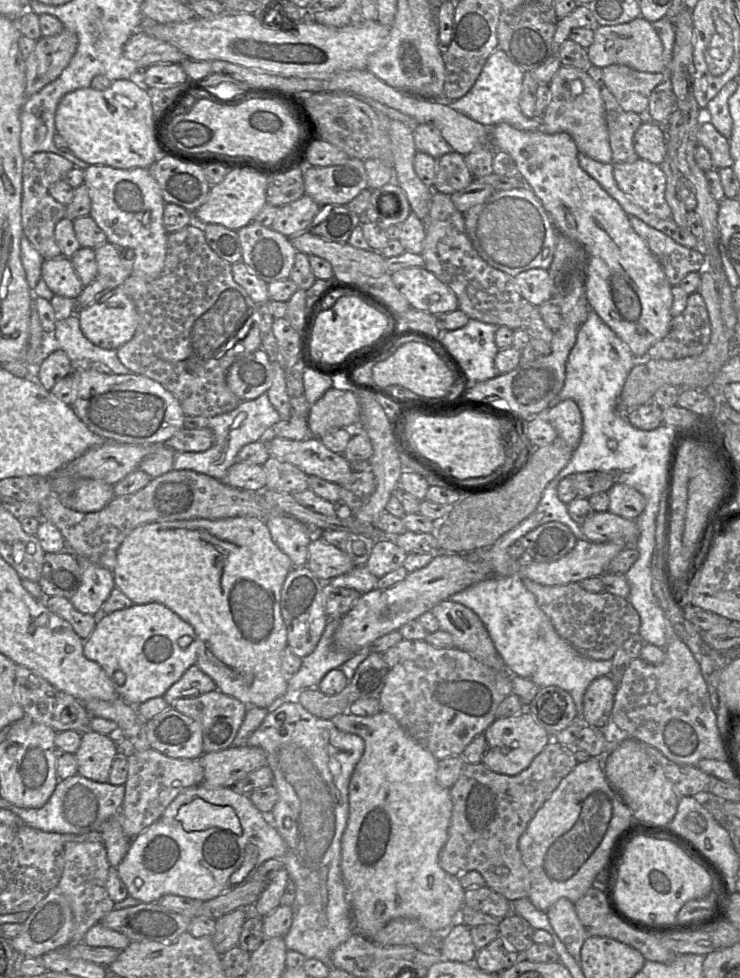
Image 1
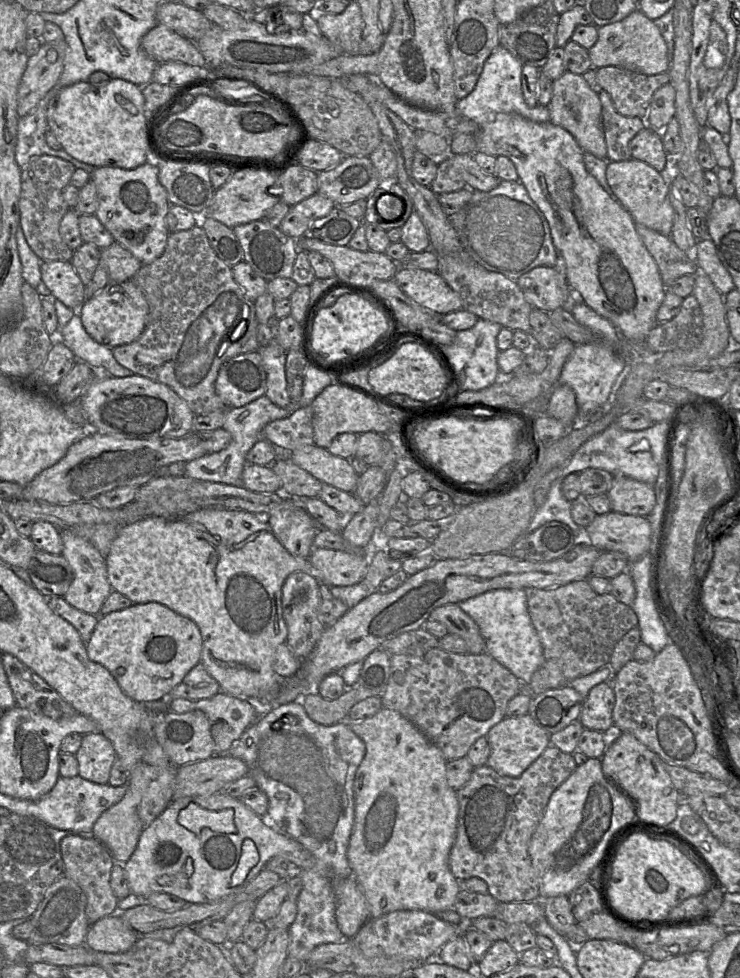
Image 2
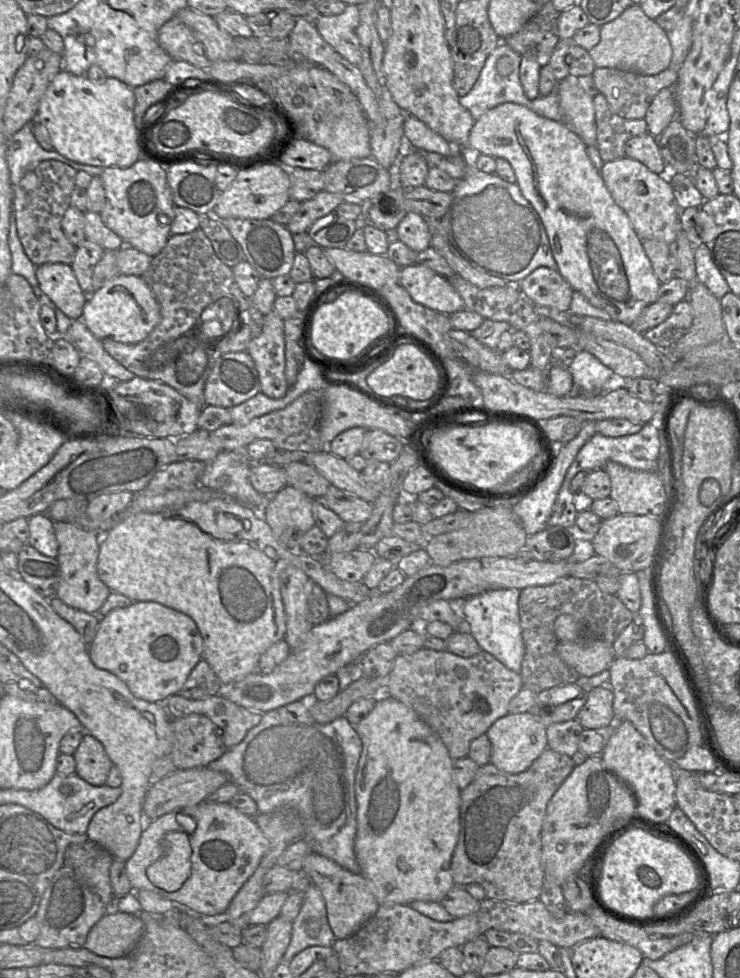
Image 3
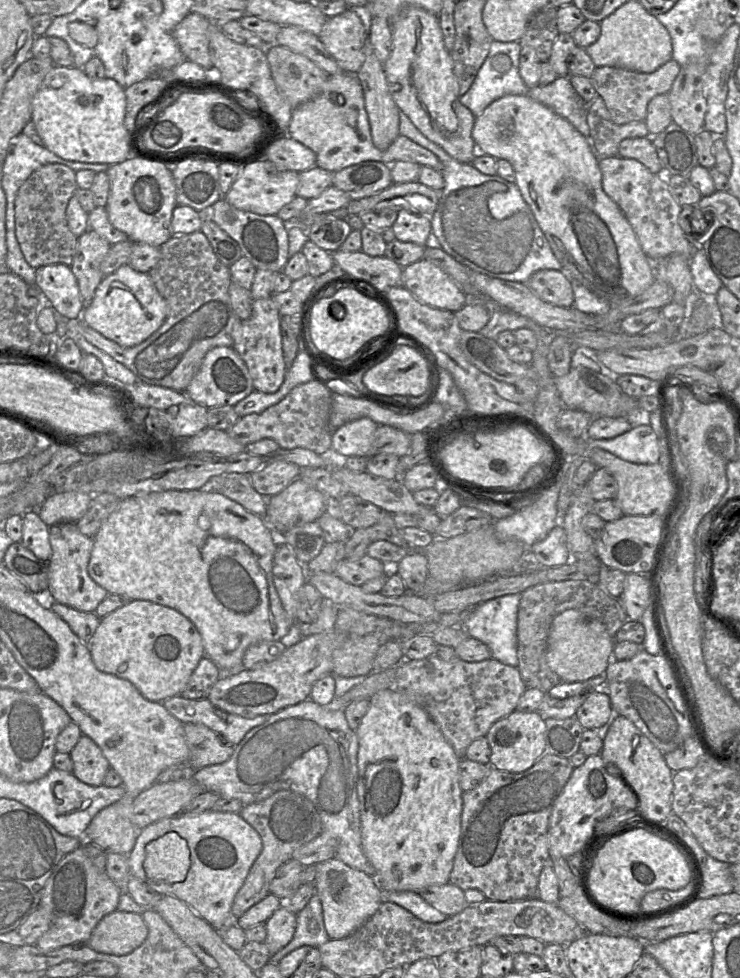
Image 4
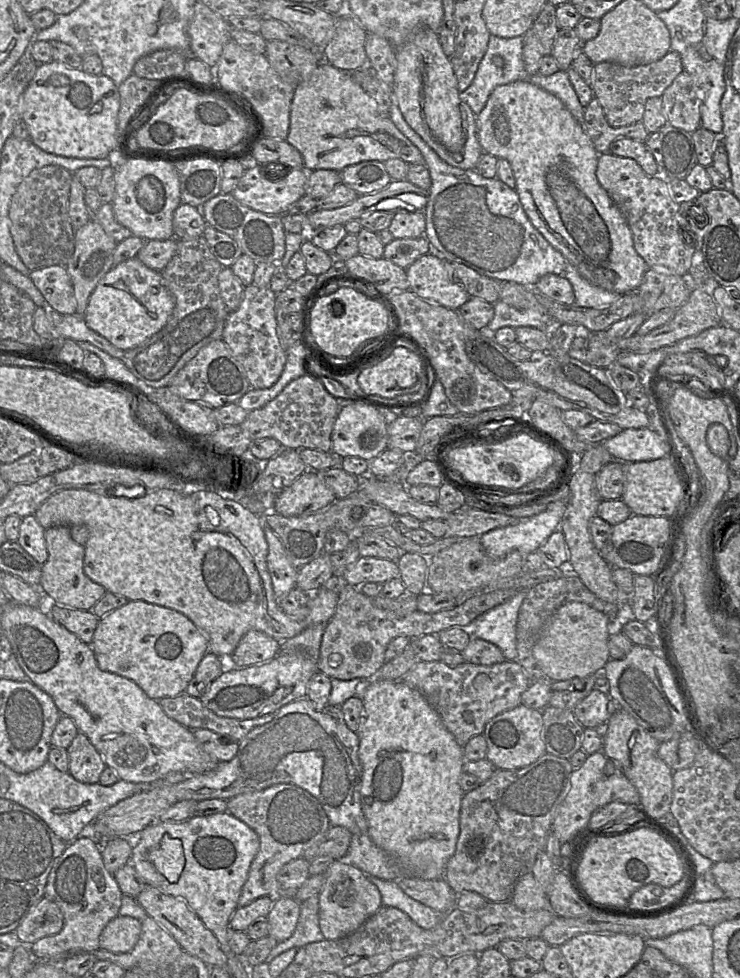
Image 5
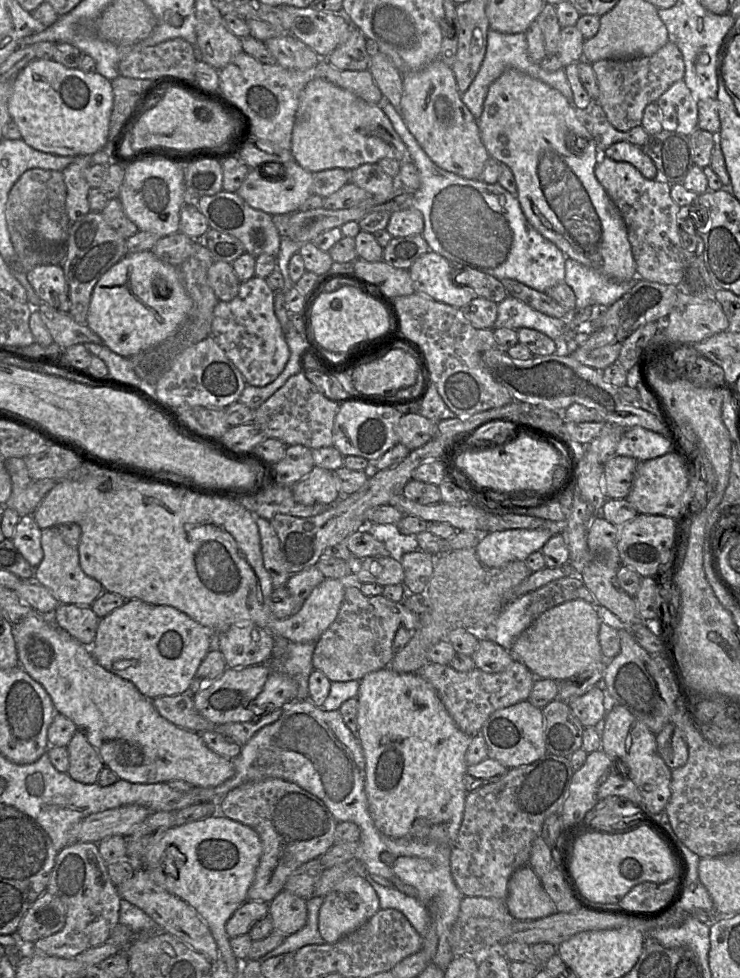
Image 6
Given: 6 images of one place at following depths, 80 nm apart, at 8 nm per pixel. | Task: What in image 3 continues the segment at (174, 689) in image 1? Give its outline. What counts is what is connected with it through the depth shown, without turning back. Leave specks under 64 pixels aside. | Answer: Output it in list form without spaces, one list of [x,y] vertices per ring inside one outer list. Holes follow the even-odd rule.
[[[203,658],[190,672],[178,695],[188,699],[208,698],[219,693],[221,682]]]

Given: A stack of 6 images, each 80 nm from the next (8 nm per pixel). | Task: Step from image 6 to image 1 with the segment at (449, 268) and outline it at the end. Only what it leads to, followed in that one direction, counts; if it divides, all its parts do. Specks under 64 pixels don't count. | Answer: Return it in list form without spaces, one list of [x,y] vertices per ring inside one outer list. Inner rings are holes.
[[[425,267],[397,270],[391,279],[412,308],[432,315],[459,309],[455,293]]]

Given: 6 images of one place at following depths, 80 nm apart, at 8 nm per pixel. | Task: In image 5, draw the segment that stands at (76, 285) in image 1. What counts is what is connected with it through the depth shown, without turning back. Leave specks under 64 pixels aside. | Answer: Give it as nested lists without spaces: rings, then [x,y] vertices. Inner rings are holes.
[[[65,266],[36,269],[28,276],[54,310],[60,314],[76,314],[77,301]]]

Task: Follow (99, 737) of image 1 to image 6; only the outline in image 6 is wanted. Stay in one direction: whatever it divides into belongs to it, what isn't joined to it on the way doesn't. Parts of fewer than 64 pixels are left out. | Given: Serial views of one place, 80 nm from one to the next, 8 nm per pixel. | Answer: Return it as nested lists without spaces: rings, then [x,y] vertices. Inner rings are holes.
[[[78,730],[74,734],[67,745],[67,750],[69,754],[68,775],[80,783],[96,783],[105,765],[82,731]]]

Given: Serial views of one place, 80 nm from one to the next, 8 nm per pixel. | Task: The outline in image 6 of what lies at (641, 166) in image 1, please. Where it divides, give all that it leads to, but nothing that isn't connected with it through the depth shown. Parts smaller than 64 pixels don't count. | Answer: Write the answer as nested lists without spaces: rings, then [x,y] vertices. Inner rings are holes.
[[[602,154],[594,174],[623,217],[636,264],[636,276],[652,282],[678,285],[688,245],[678,227],[676,216],[679,206],[670,196],[671,184],[661,174],[647,179],[632,164],[612,160]]]

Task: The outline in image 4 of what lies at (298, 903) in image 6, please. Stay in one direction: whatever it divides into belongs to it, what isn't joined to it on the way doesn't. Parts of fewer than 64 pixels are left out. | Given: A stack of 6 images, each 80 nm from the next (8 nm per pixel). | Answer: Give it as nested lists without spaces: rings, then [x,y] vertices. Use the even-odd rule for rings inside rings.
[[[282,904],[266,921],[267,937],[264,941],[270,958],[284,948],[293,938],[297,925],[297,914]]]

